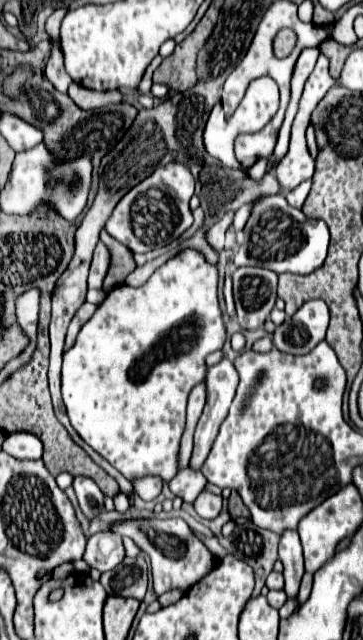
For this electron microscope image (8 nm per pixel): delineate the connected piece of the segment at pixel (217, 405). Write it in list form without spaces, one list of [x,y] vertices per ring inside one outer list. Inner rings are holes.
[[[225,357],[221,363],[213,365],[207,371],[205,383],[207,383],[207,403],[195,429],[195,449],[189,463],[193,471],[201,471],[203,461],[211,451],[215,433],[219,433],[219,425],[223,423],[223,417],[227,417],[227,409],[233,401],[239,375],[235,373],[233,363]]]

